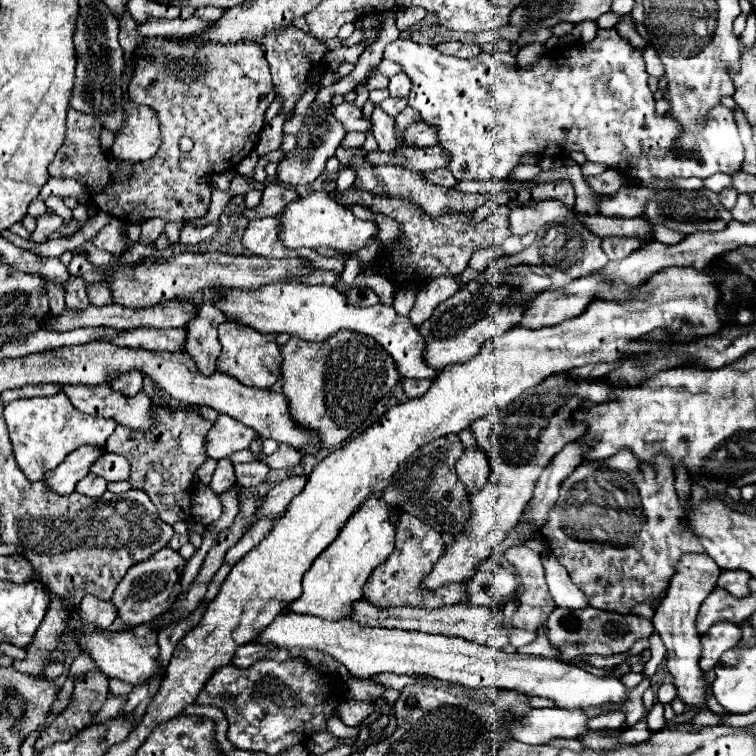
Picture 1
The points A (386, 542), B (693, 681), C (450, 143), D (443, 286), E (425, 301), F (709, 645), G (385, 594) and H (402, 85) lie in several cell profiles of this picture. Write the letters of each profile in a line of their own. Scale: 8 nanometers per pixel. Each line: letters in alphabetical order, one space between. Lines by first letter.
A
B
C
D E
F
G
H

